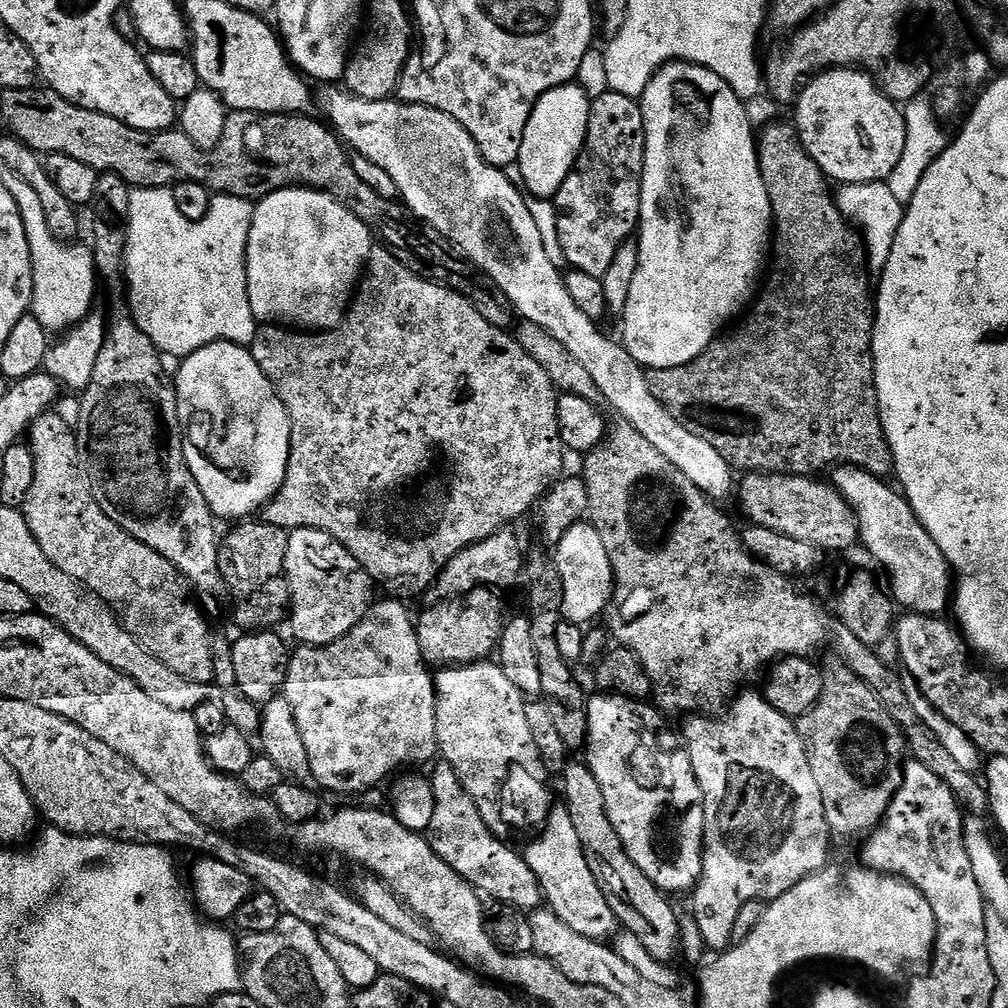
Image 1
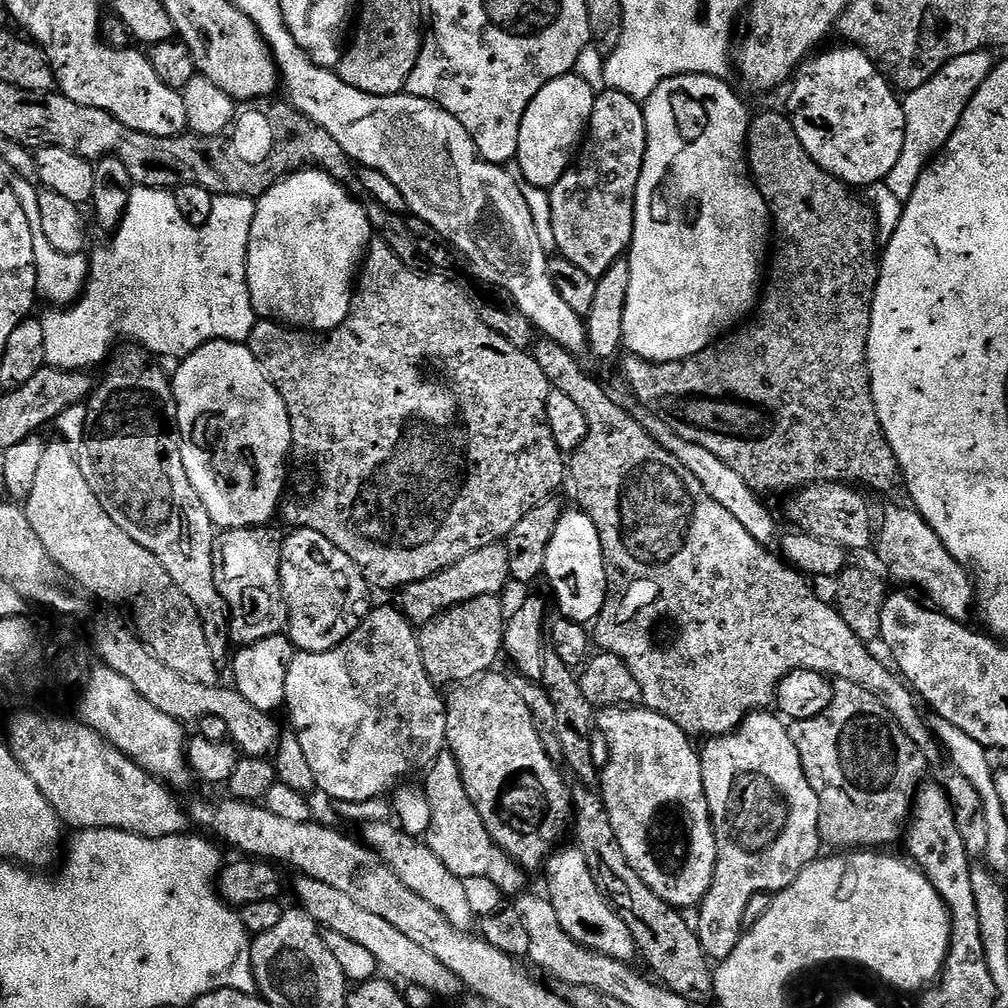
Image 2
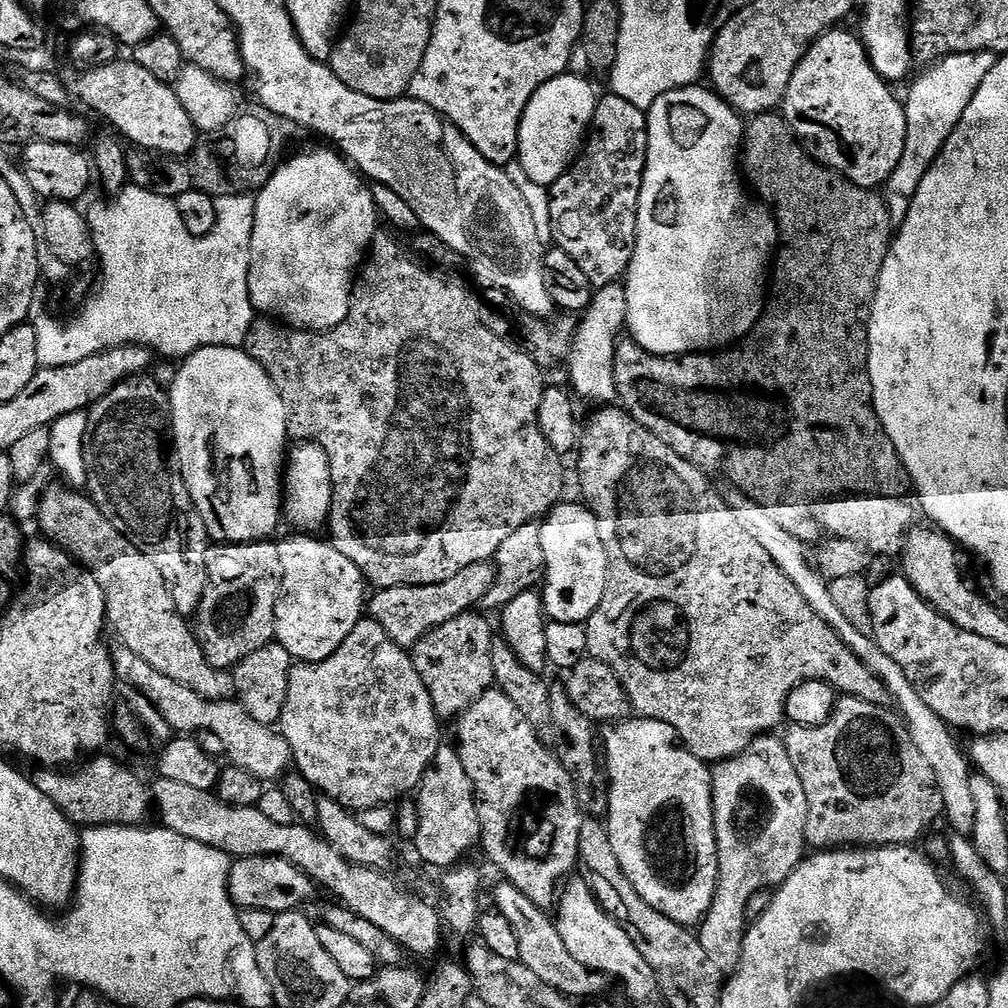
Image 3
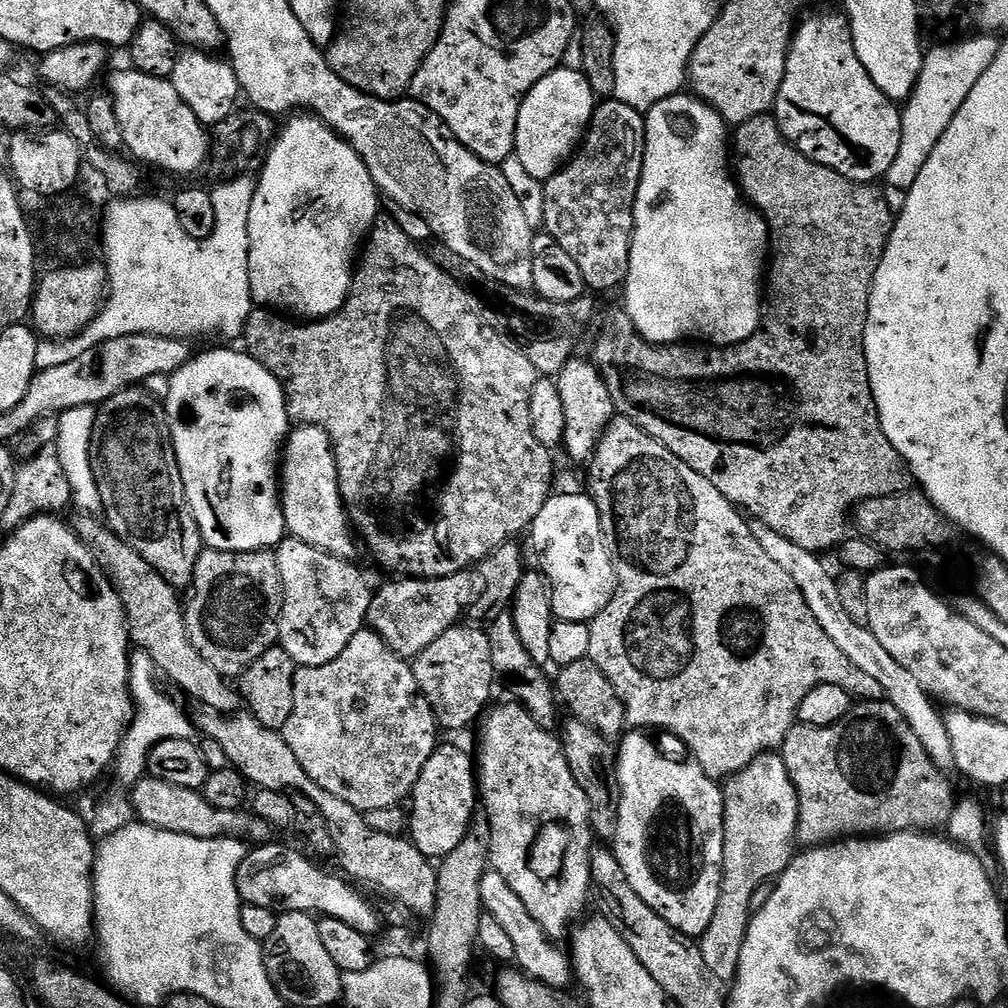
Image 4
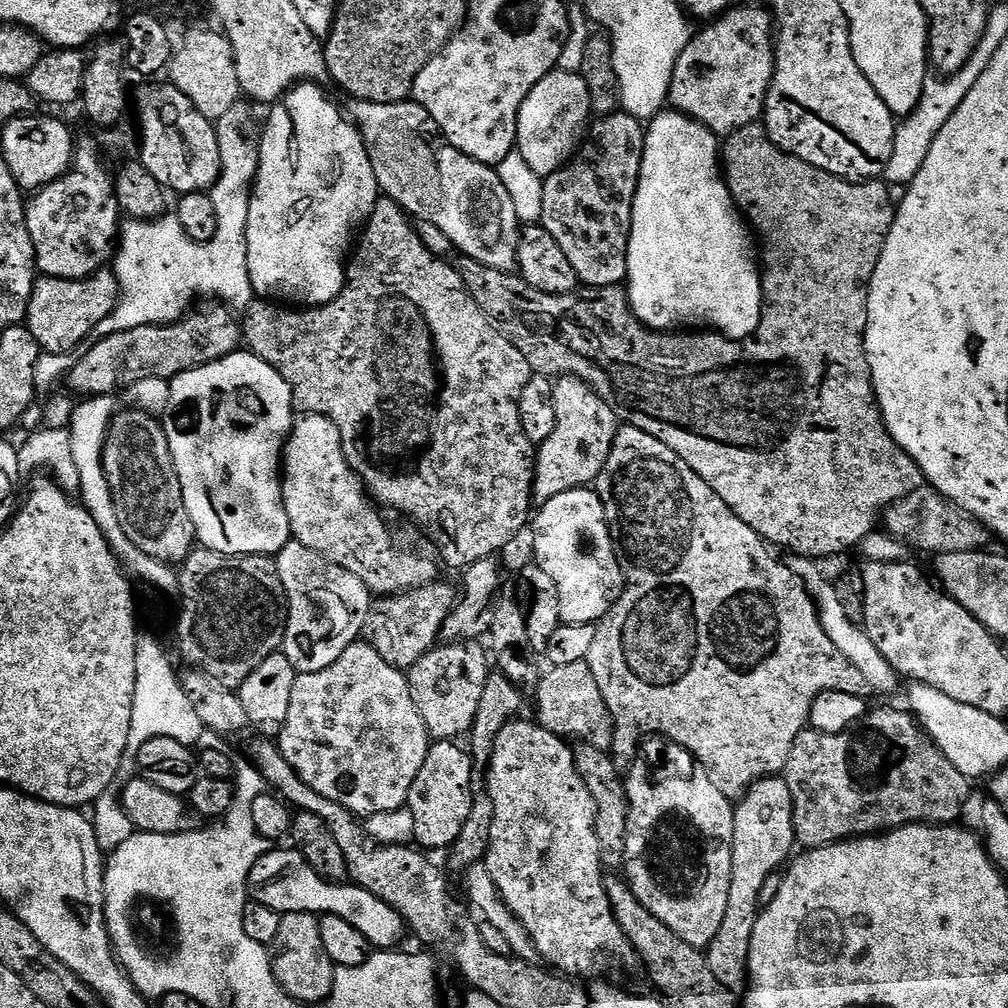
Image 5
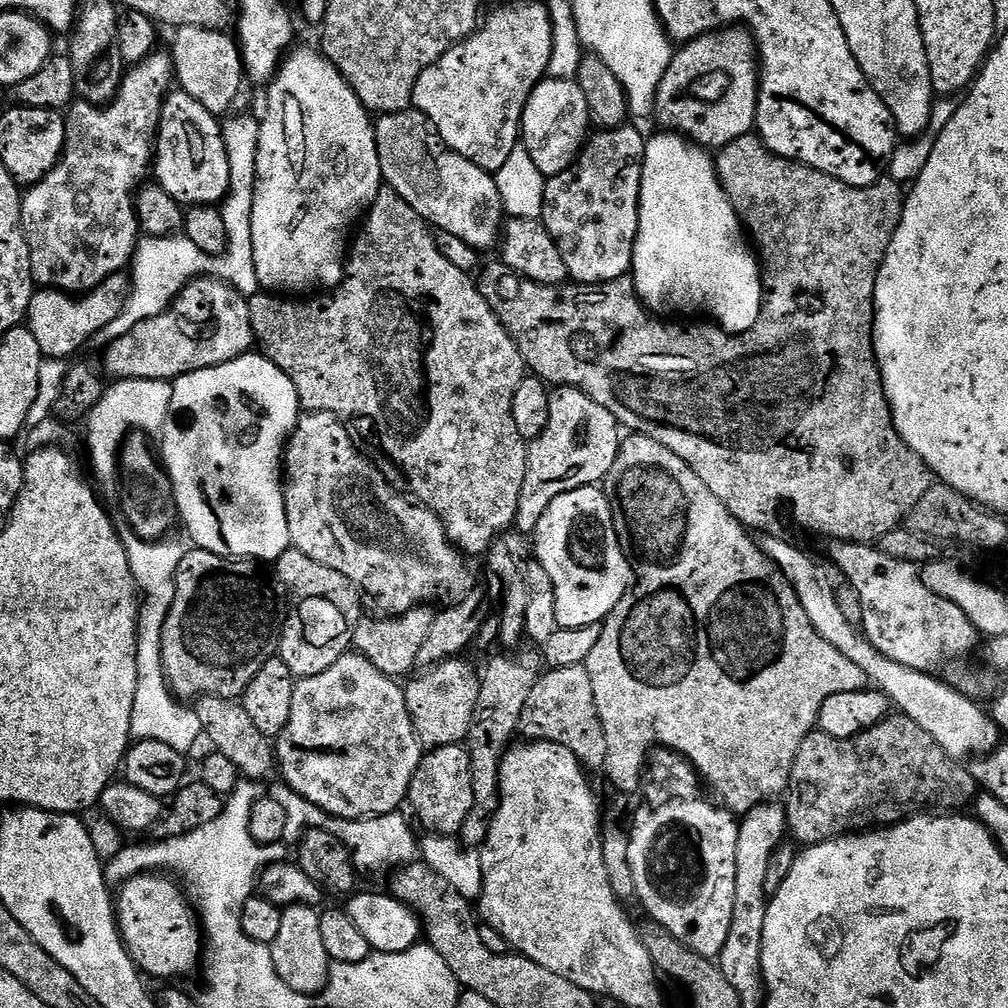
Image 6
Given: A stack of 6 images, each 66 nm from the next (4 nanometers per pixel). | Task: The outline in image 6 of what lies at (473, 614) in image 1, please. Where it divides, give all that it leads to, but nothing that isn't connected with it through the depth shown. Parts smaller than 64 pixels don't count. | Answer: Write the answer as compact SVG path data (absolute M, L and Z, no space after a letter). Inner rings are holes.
M464 658L443 660L420 676L417 680L409 679L404 688L406 710L412 719L416 737L425 749L431 750L464 744L470 734L470 722L478 706L480 676L464 661ZM412 680L412 681L411 681Z

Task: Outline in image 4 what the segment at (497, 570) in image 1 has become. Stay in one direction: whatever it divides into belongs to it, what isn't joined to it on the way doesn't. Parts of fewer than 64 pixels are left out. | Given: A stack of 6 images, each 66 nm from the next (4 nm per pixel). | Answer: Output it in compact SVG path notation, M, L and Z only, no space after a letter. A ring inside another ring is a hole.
M465 570L433 580L389 579L392 580L389 584L382 585L380 589L377 587L372 593L367 627L380 635L390 650L402 657L414 658L422 650L426 650L430 642L442 638L446 630L457 627L472 607L478 595L478 584L474 576L472 581L471 575L473 576L471 571Z

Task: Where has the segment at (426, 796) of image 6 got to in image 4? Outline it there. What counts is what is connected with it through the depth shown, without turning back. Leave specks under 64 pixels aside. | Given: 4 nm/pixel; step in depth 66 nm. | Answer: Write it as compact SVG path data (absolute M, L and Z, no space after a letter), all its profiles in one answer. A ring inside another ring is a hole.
M437 743L434 754L430 754L426 766L422 766L422 774L418 774L418 782L414 782L411 804L411 842L423 856L439 861L462 842L472 817L478 812L478 781L473 757L468 757L456 744Z

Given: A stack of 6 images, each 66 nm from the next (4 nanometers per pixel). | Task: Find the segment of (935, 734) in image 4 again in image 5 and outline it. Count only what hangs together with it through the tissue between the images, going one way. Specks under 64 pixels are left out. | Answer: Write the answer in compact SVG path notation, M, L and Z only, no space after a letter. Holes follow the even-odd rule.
M789 555L786 563L792 573L804 583L804 589L815 602L816 612L820 615L822 622L822 630L826 630L830 642L834 642L834 646L838 646L838 650L842 650L842 654L846 654L846 658L850 662L854 662L855 668L862 673L865 685L871 691L873 688L874 691L881 692L884 696L894 695L902 683L901 677L894 670L894 666L890 666L890 662L886 662L886 658L882 658L882 650L878 650L878 646L874 646L874 642L870 642L868 633L864 631L863 627L850 622L850 618L846 618L846 610L838 598L836 585L831 579L828 581L824 577L824 572L820 569L823 567L817 561L807 560L805 556Z

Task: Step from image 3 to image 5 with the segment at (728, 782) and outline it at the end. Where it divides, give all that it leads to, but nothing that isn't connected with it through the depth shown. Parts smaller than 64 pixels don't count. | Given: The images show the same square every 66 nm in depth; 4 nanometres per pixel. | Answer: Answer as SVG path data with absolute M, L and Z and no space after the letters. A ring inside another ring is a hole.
M769 778L753 784L748 795L734 808L730 898L718 936L706 950L710 970L714 978L718 978L722 986L726 986L726 990L737 994L745 991L748 983L750 938L754 934L758 915L758 890L762 882L770 878L770 874L780 872L789 863L793 855L792 848L796 847L792 795L787 784L780 778Z

